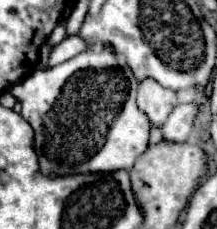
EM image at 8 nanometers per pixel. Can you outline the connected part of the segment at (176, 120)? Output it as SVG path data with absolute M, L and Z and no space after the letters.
M195 101L179 103L167 117L167 123L163 123L163 139L171 139L177 143L187 141L193 133L193 123L197 113L199 113L199 105Z

